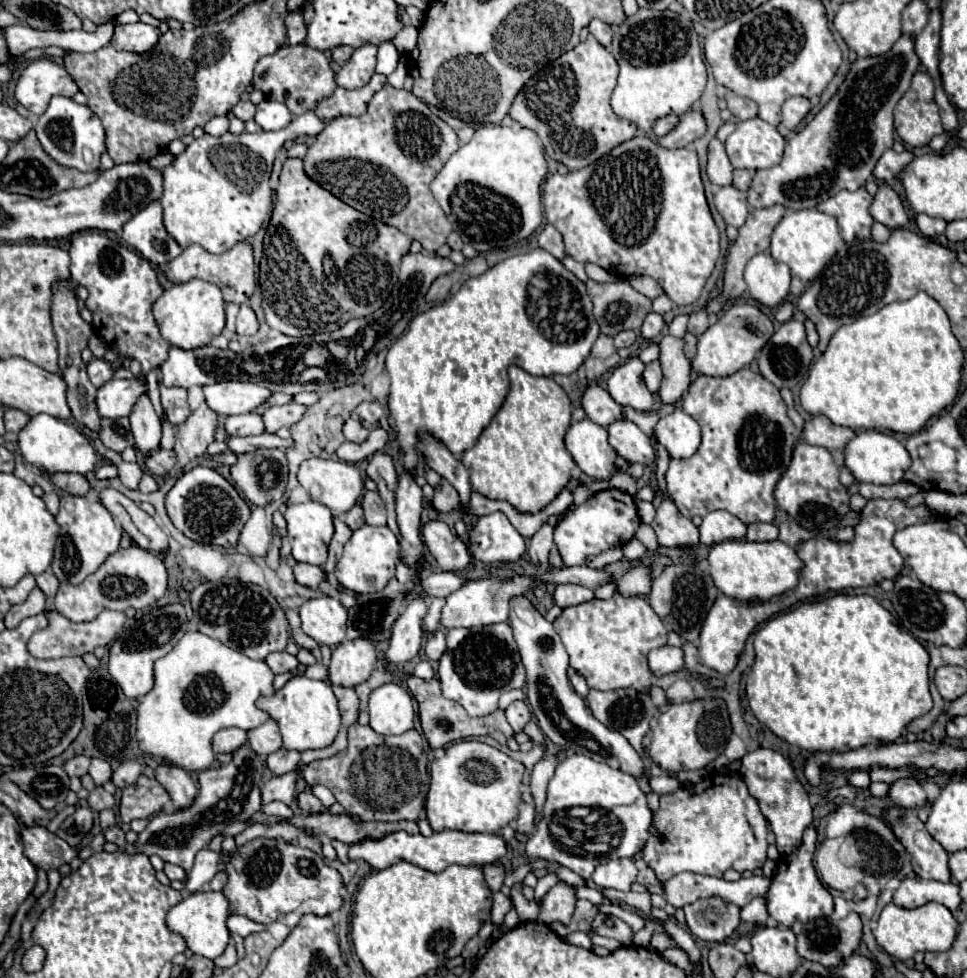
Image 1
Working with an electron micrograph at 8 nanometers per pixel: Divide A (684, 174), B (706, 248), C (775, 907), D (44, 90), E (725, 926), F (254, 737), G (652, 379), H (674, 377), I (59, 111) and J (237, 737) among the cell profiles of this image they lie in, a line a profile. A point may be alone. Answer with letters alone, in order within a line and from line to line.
A B
C
D
E
F
G
H
I
J

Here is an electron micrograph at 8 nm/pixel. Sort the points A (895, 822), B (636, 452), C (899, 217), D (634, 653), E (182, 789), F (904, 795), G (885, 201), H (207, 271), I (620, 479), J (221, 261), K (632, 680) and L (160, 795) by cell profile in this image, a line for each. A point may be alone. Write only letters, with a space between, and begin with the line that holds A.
A
B
C G
D K
E
F
H J
I
L

